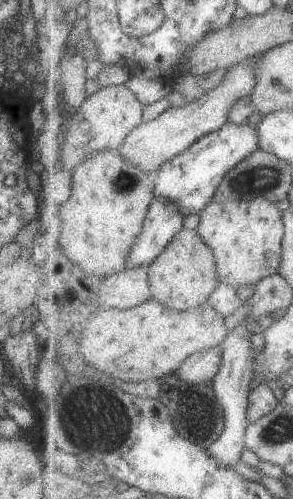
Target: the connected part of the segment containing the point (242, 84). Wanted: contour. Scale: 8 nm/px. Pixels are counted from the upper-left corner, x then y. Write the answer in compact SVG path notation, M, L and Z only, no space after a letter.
M259 55L251 57L247 62L233 66L228 70L221 84L217 88L205 92L199 100L188 103L183 108L169 107L155 120L139 126L121 146L121 154L131 164L141 166L143 170L155 174L161 170L163 164L184 154L207 134L219 131L230 123L231 110L235 108L235 104L239 104L241 98L253 95L259 84L257 68L259 68Z

